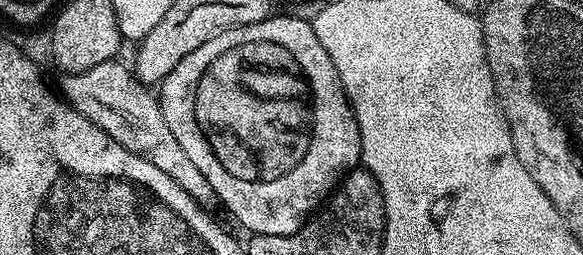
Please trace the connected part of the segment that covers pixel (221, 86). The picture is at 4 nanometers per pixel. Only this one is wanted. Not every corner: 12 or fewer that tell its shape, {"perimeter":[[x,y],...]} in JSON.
{"perimeter":[[308,18],[230,28],[159,83],[252,234],[298,232],[362,162]]}

